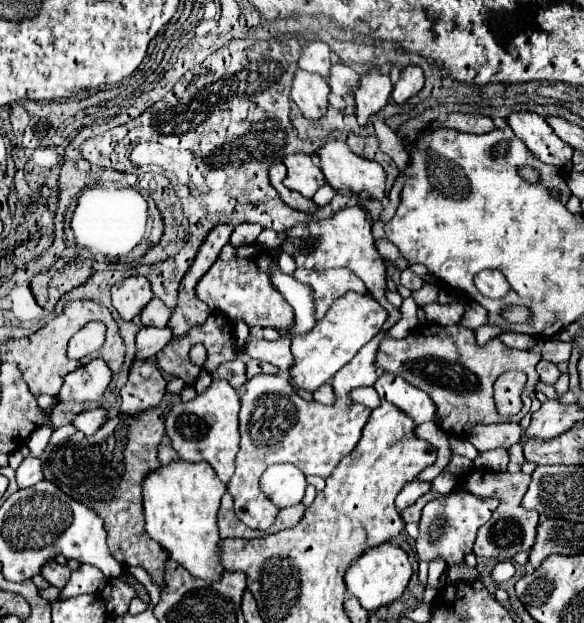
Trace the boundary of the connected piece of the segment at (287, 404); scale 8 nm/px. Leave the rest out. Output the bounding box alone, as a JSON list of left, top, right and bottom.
[227,297,417,529]

